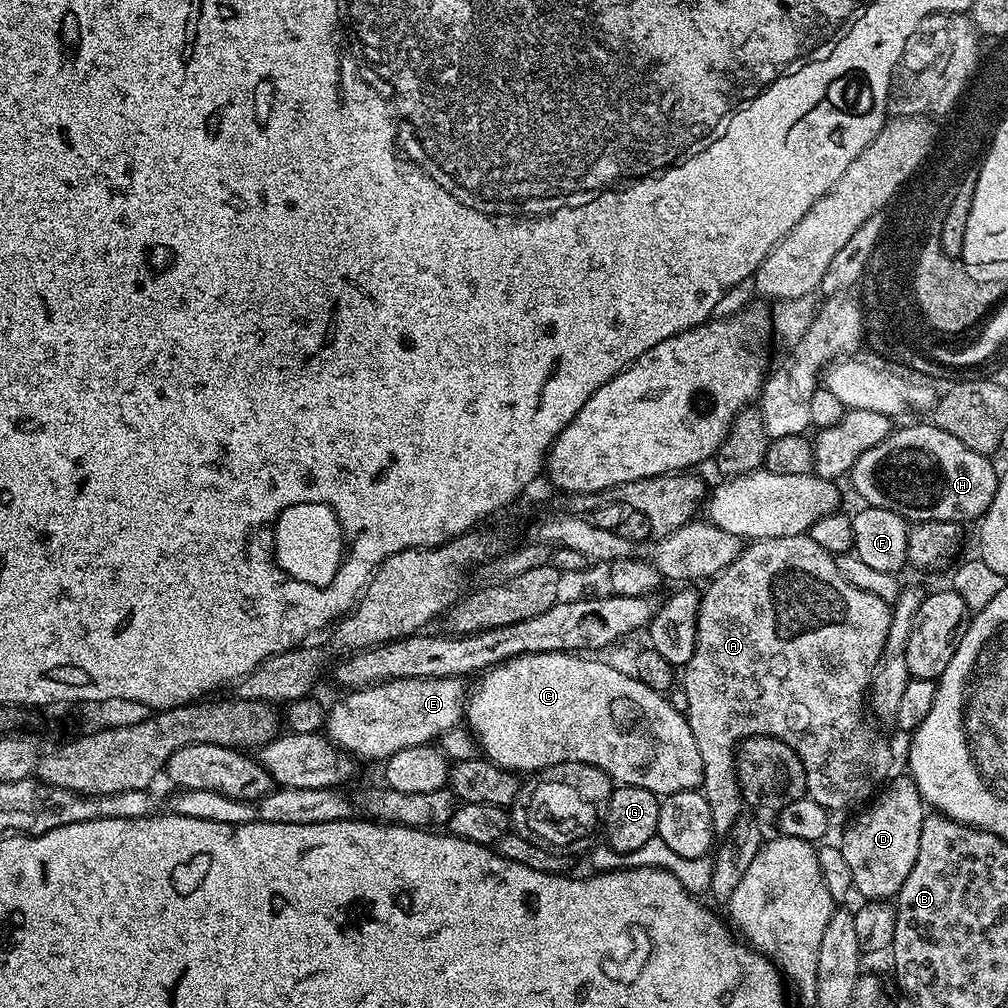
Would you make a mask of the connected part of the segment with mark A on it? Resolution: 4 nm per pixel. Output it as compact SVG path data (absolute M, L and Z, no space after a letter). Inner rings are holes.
M807 534L751 541L741 551L738 559L720 571L708 586L708 589L703 589L700 597L694 654L690 654L690 662L682 668L682 684L684 680L682 711L688 717L690 734L694 734L694 742L698 742L698 754L702 754L700 788L710 806L713 833L717 837L726 835L739 822L740 815L746 812L744 797L740 795L736 777L736 745L747 736L773 736L794 749L798 758L802 758L802 766L806 770L807 795L827 810L833 813L840 812L843 808L852 808L855 804L863 805L871 801L881 785L889 779L888 771L892 768L891 746L884 740L871 740L868 737L868 728L864 725L868 683L872 681L872 671L882 654L882 646L886 646L886 630L890 630L892 621L890 605L882 602L882 598L874 598L874 594L866 594L866 590L858 590L858 586L850 586L850 582L846 582L846 578L838 574L835 555L822 550L822 546L818 546L818 542L814 542L814 538L810 538Z

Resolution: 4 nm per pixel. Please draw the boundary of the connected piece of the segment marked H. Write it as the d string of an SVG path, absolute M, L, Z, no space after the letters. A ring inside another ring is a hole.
M931 422L912 424L909 428L897 427L874 450L866 450L862 458L852 467L850 481L856 487L858 495L864 499L865 505L873 508L885 508L899 512L905 520L964 520L975 521L988 511L990 502L996 493L998 469L987 456L970 450L970 446L962 446L954 434L946 434L946 430L937 428Z

